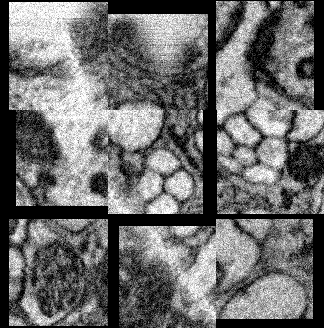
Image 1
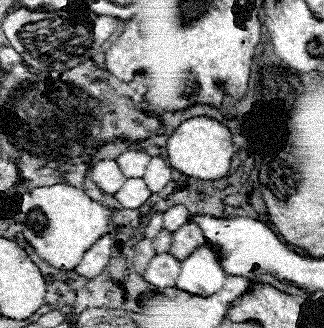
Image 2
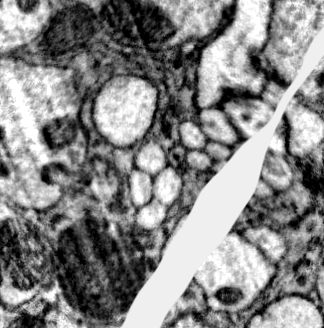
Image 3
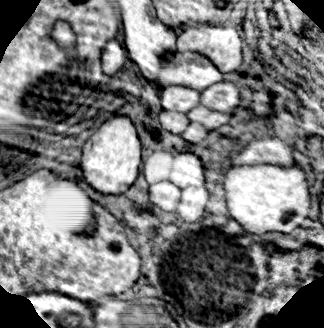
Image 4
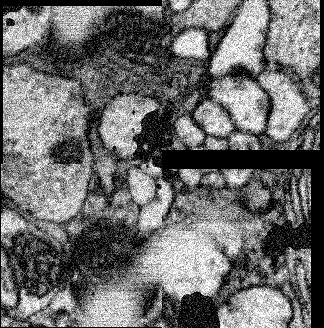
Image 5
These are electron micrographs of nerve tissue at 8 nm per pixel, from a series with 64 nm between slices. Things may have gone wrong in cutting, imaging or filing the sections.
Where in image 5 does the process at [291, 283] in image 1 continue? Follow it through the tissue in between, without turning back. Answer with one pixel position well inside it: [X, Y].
[256, 318]

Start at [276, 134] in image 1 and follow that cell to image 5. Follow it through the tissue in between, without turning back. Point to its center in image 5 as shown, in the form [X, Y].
[248, 105]

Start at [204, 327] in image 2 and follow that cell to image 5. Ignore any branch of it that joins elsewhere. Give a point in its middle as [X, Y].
[290, 108]

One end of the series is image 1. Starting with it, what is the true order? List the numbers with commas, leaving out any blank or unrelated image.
1, 2, 3, 4, 5

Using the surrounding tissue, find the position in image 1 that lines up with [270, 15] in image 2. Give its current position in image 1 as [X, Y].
[27, 61]

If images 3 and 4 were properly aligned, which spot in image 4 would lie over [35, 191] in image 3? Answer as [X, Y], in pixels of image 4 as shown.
[120, 271]

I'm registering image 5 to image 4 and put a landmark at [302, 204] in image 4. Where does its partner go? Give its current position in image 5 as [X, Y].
[216, 293]

